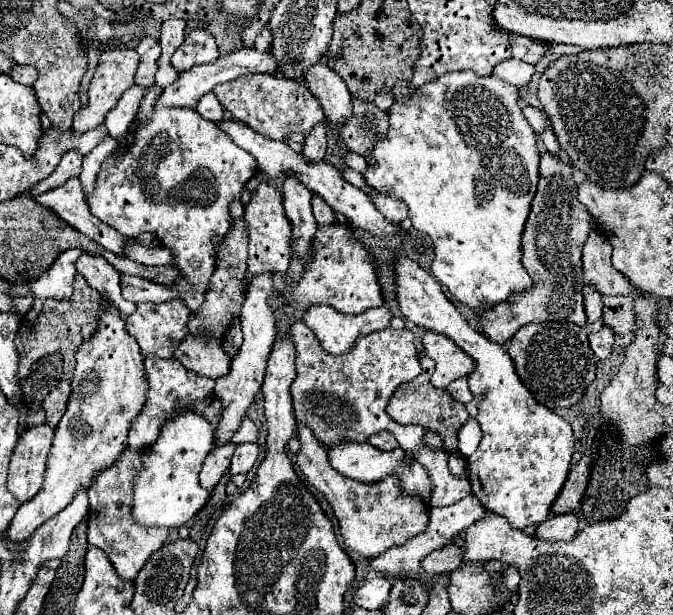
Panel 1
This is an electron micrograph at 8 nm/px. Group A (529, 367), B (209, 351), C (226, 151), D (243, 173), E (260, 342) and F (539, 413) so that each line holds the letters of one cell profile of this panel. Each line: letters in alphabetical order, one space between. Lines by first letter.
A
B
C D
E
F

